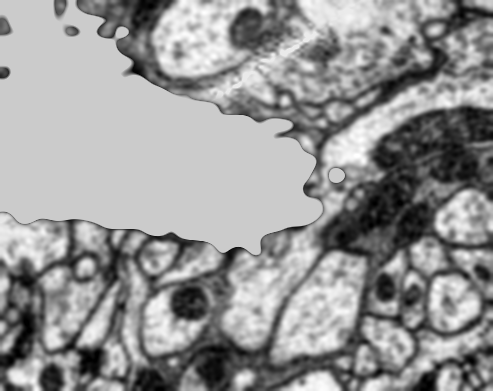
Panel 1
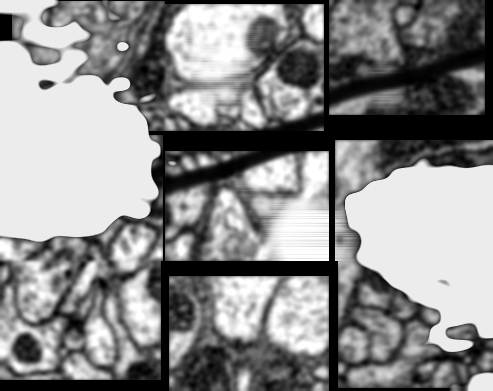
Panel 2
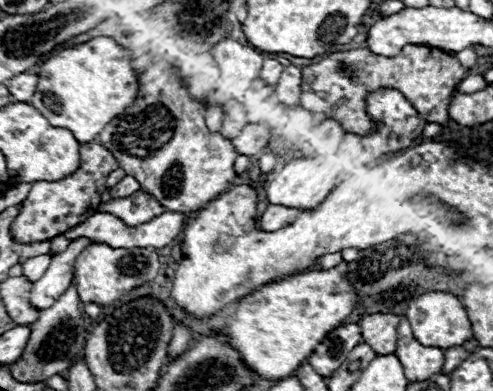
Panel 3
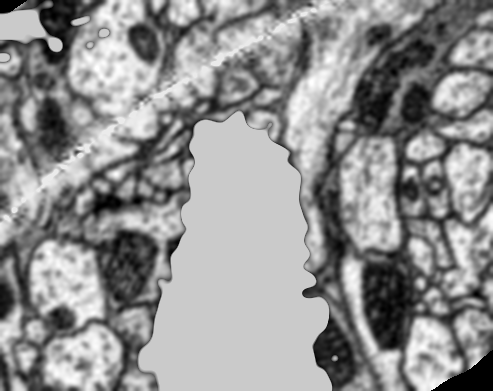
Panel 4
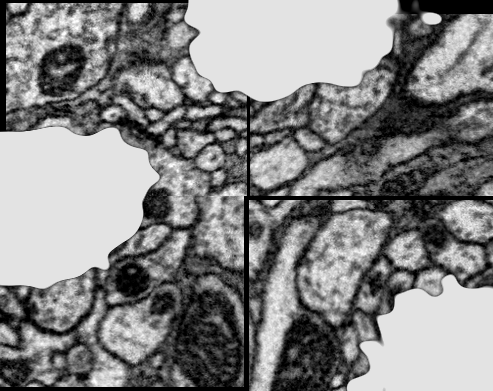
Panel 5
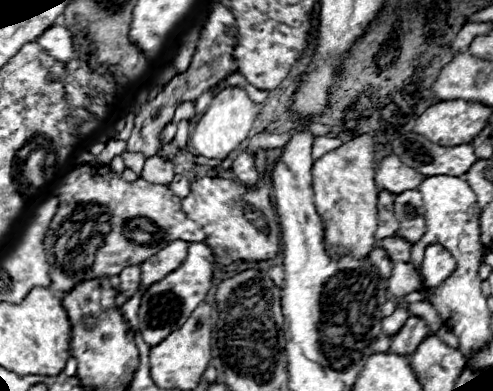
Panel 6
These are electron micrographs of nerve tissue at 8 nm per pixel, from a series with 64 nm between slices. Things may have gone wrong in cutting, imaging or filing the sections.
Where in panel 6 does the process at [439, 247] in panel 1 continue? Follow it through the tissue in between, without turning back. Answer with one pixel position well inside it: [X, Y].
[394, 177]

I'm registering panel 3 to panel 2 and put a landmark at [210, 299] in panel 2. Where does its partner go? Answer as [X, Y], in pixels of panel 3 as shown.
[170, 273]

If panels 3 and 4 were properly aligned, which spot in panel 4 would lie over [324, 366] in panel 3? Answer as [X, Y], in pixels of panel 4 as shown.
[418, 211]

